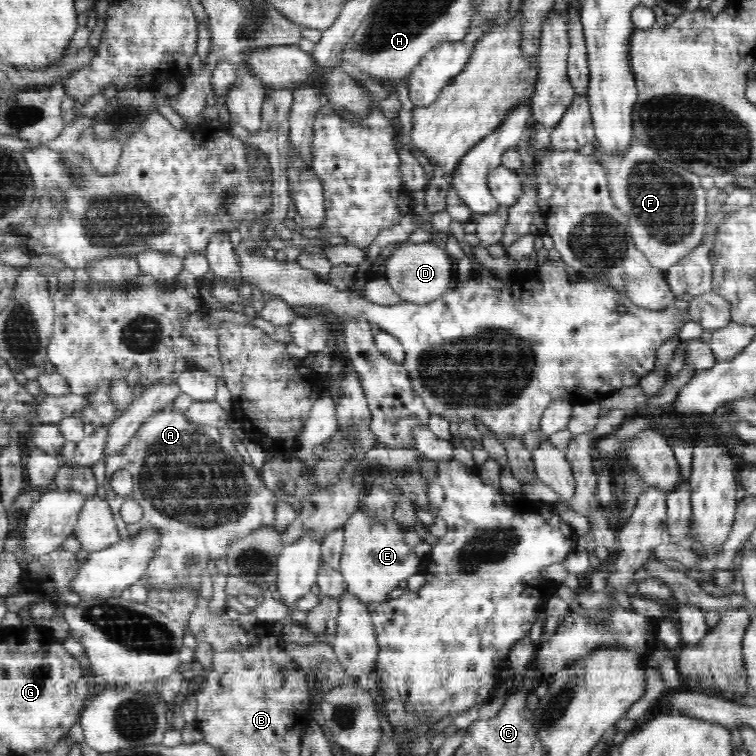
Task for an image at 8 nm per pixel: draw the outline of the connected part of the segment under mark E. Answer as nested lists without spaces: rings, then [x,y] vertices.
[[[355,510],[342,527],[345,541],[339,571],[345,580],[346,590],[365,606],[388,601],[388,594],[402,580],[421,571],[423,560],[404,541],[404,531],[398,524],[379,524],[369,520],[361,510]]]

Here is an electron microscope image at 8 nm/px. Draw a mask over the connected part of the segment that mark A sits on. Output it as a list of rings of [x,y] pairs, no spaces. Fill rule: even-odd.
[[[170,405],[164,410],[160,410],[155,412],[152,416],[147,417],[146,422],[141,424],[138,432],[133,436],[132,440],[126,444],[126,446],[122,449],[121,454],[118,454],[114,457],[105,458],[105,473],[106,473],[106,482],[103,484],[106,497],[105,499],[108,501],[110,508],[112,509],[112,513],[114,513],[114,520],[116,526],[118,527],[118,532],[120,533],[120,538],[122,541],[126,540],[134,540],[138,534],[142,533],[142,530],[155,530],[157,534],[159,534],[159,539],[157,540],[157,549],[151,554],[150,562],[147,563],[146,571],[143,576],[146,577],[146,580],[150,581],[150,585],[156,585],[156,587],[162,588],[178,588],[180,590],[180,586],[185,586],[183,592],[189,592],[187,588],[189,587],[189,582],[182,582],[184,580],[184,576],[190,576],[192,578],[192,582],[196,584],[196,588],[200,586],[200,574],[196,574],[197,566],[204,564],[204,568],[206,568],[206,562],[208,560],[216,560],[216,558],[222,558],[224,556],[224,552],[228,552],[228,548],[232,544],[228,544],[228,540],[230,538],[242,538],[246,536],[250,536],[258,529],[262,529],[262,526],[272,526],[274,524],[274,512],[276,512],[276,498],[274,498],[274,494],[262,484],[262,480],[260,480],[260,476],[258,476],[258,472],[256,470],[252,470],[250,465],[244,463],[242,460],[242,456],[236,451],[236,447],[232,444],[231,440],[226,440],[224,436],[220,433],[219,426],[215,426],[209,422],[200,421],[200,422],[190,422],[190,419],[184,415],[183,412],[174,408],[173,405]],[[118,470],[128,470],[130,474],[134,477],[134,489],[129,495],[118,495],[114,493],[112,487],[110,486],[110,482],[112,480],[112,474],[114,472],[118,472]],[[126,500],[135,500],[142,508],[142,516],[138,522],[133,522],[132,524],[126,524],[124,520],[122,520],[122,516],[120,516],[120,508],[122,508],[122,504],[126,502]]]

